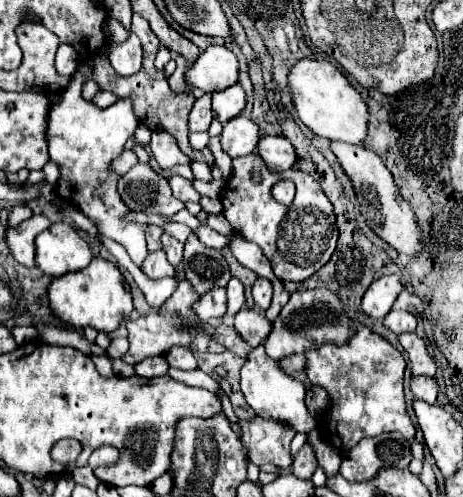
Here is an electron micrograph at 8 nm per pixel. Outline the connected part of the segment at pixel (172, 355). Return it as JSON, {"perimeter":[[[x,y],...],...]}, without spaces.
{"perimeter":[[[176,346],[168,352],[168,364],[174,366],[174,368],[180,368],[180,370],[196,370],[198,368],[192,350],[180,348],[180,346]]]}

